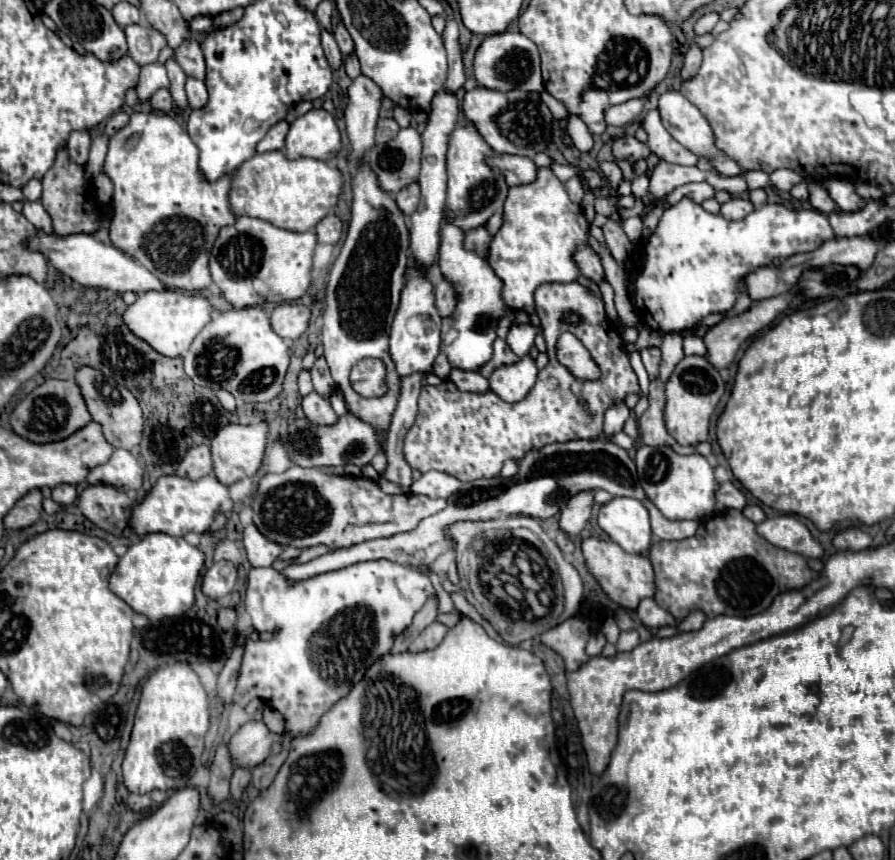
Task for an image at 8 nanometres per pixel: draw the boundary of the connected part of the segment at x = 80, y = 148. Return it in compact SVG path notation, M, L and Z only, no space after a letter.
M73 133L73 137L69 137L69 143L67 143L67 153L69 153L71 163L85 165L87 155L89 155L89 147L91 147L89 133Z

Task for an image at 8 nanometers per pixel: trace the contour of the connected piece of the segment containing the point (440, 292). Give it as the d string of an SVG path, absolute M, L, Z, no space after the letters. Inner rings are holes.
M441 279L435 287L435 299L437 299L435 303L437 303L439 315L449 317L457 305L457 293L455 293L453 283L449 283L447 279Z

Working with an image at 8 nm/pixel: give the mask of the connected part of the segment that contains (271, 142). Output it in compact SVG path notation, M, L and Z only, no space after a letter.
M279 121L277 125L273 125L269 129L269 133L265 133L265 137L257 143L257 153L281 151L283 149L283 143L285 143L287 131L289 131L289 123L287 121Z

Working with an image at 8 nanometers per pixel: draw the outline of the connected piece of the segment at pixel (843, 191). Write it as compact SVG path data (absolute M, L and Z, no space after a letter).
M827 179L823 187L841 211L857 211L865 203L865 199L855 193L855 185L847 179Z

